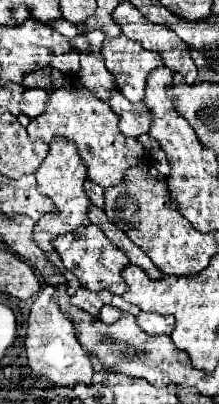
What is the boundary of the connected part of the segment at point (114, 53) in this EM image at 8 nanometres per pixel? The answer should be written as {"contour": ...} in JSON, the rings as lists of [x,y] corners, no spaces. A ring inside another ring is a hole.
{"contour":[[[124,35],[102,43],[100,53],[106,69],[116,77],[122,95],[128,101],[142,101],[146,79],[150,71],[162,65],[162,57],[146,51],[140,43],[130,41]]]}

